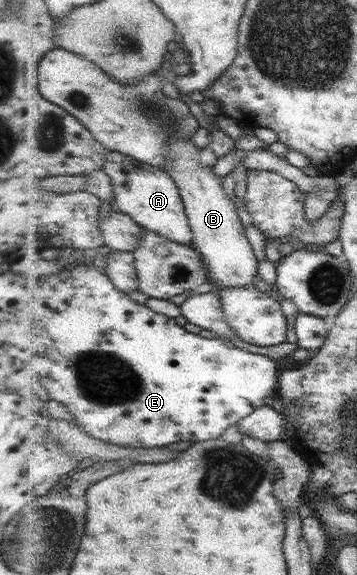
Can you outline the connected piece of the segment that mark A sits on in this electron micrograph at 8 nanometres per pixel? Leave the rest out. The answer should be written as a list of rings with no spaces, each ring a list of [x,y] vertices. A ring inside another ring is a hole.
[[[112,150],[107,157],[105,170],[114,181],[115,197],[121,212],[134,217],[147,230],[161,233],[185,245],[194,244],[194,231],[184,197],[180,185],[170,172],[136,157]]]

